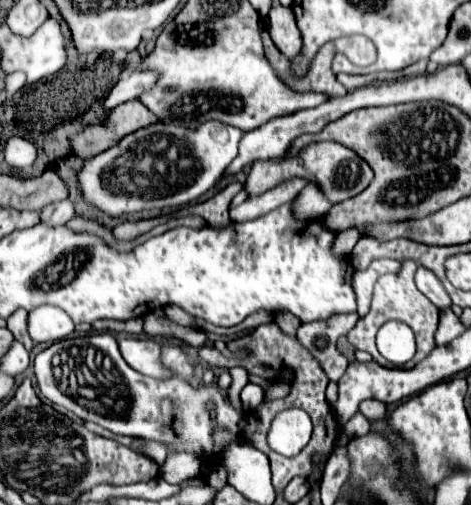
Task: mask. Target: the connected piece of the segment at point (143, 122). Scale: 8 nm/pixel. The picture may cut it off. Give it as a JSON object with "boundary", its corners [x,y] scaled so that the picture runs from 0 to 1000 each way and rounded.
{"boundary":[[[270,200],[244,216],[236,216],[231,236],[219,248],[189,248],[180,259],[163,263],[151,283],[155,283],[155,307],[189,315],[231,291],[240,291],[244,279],[257,271],[304,255],[312,248],[333,244],[338,232],[329,224],[316,224],[316,216],[295,200]]]}

